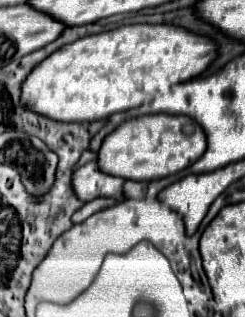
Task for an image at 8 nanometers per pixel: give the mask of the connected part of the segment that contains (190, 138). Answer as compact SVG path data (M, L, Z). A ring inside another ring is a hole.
M146 115L128 119L118 125L104 141L98 151L98 169L108 175L116 175L132 181L154 181L174 175L196 159L206 149L204 131L190 117L176 115Z

